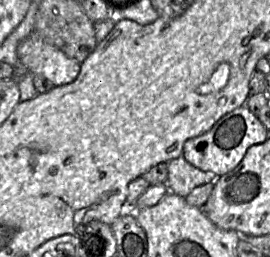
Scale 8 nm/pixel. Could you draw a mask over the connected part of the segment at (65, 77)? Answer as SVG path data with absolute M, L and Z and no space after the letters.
M34 31L19 43L17 56L28 69L28 73L42 75L54 86L74 82L81 68L81 63L46 43Z

